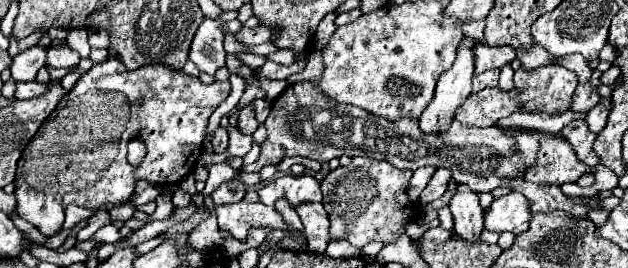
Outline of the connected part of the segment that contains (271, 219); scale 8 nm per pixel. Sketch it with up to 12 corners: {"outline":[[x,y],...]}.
{"outline":[[217,206],[217,222],[237,240],[251,226],[293,230],[273,206]]}

